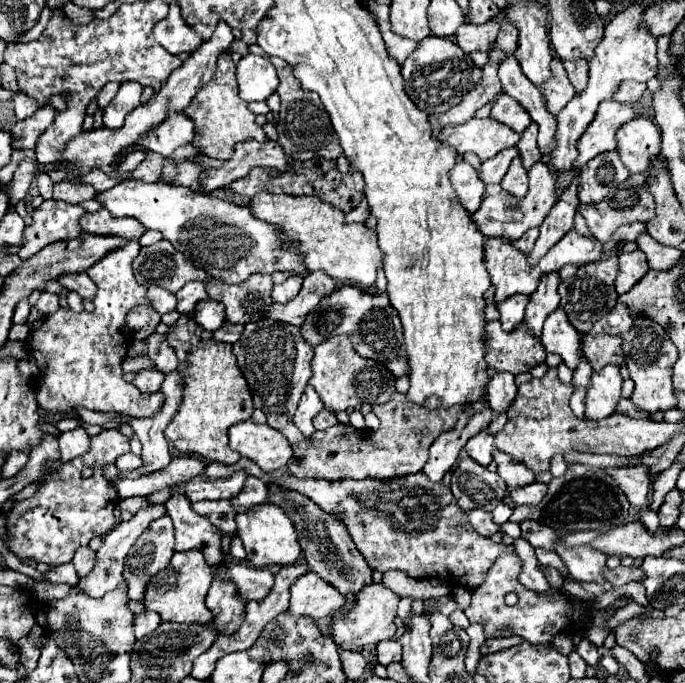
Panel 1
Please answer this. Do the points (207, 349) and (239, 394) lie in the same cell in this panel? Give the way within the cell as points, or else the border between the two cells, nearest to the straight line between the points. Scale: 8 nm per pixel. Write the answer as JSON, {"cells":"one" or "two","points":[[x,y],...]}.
{"cells":"one","points":[[209,382]]}

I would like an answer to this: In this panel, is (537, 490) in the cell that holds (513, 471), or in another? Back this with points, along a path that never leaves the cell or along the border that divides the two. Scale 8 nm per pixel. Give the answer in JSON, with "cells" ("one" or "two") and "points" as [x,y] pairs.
{"cells":"two","points":[[508,491],[514,490],[515,488],[531,485],[531,482],[535,481]]}

